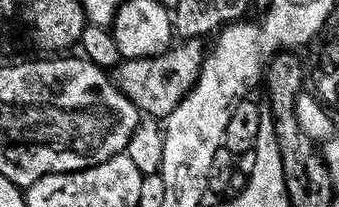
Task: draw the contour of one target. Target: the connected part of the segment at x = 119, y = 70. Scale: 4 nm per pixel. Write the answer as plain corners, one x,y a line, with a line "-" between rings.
181,39
162,55
118,63
115,68
117,88
137,106
142,116
164,121
195,85
207,54
206,44
203,44
201,39

